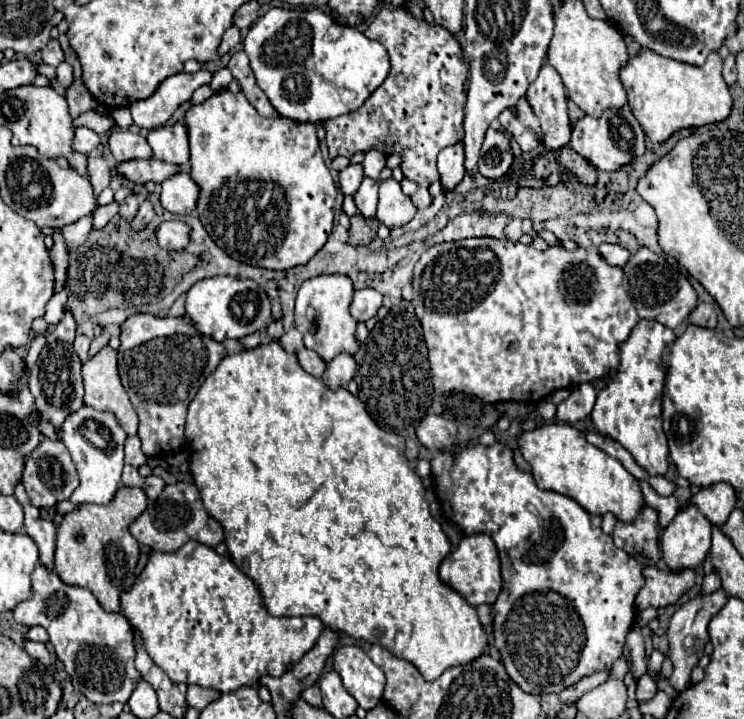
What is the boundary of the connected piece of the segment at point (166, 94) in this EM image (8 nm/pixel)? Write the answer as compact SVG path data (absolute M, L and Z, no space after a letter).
M206 69L192 73L192 75L178 73L178 75L166 77L148 99L134 101L130 105L134 123L144 129L156 129L156 127L164 125L172 117L172 113L182 103L186 103L200 85L210 83L210 77L212 77L212 73Z

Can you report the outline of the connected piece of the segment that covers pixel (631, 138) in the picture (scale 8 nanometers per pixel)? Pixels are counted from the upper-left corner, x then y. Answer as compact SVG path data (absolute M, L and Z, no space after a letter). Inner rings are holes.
M620 109L616 111L616 125L612 125L612 117L614 117L614 111L604 111L602 117L582 117L578 123L574 123L572 127L572 139L570 139L570 147L584 155L588 161L592 161L600 171L614 171L614 169L620 169L622 165L628 165L634 157L642 155L644 153L644 131L640 129L640 123L636 121L636 117L630 113L630 109ZM630 115L630 123L628 123L628 117Z

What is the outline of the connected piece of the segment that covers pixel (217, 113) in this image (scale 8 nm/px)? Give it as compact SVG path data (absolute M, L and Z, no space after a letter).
M228 89L214 93L210 99L206 99L204 103L200 103L196 107L190 107L186 113L186 127L188 127L188 137L190 137L190 177L202 189L196 209L198 209L198 217L200 217L202 225L206 227L206 231L214 239L214 243L220 249L224 249L230 257L234 257L242 263L248 263L248 265L264 267L264 269L284 271L284 269L292 269L298 265L306 265L324 247L324 243L332 231L334 203L336 203L336 185L330 175L330 169L326 167L326 163L322 159L322 151L318 145L318 137L316 137L316 127L310 123L298 125L286 117L278 117L278 119L260 117L258 111L248 103L248 99L242 93L232 93Z

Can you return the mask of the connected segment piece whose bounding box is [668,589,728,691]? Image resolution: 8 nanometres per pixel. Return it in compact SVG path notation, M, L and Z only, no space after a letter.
M718 589L718 591L710 593L710 595L702 595L702 597L696 597L696 599L684 603L672 615L670 625L668 625L668 657L670 657L672 665L674 665L674 673L670 677L670 685L676 691L684 691L690 685L690 673L698 665L700 657L704 655L704 647L710 641L708 623L724 607L726 599L728 599L728 595L722 589Z

